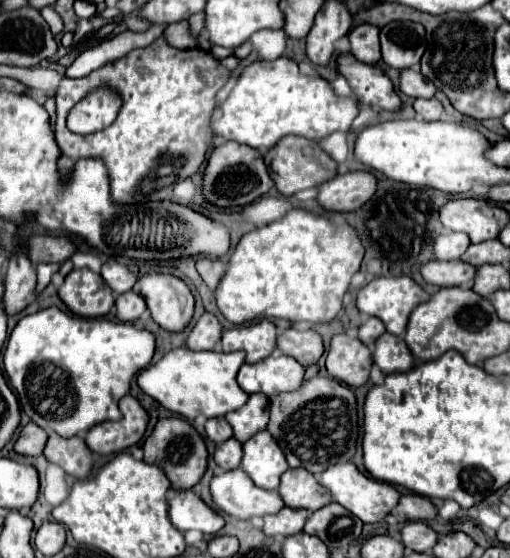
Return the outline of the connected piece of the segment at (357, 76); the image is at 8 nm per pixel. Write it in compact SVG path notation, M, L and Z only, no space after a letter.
M344 53L336 57L336 71L348 81L360 103L378 105L386 111L396 111L400 107L400 97L396 95L390 77L376 65L360 63L354 55Z

